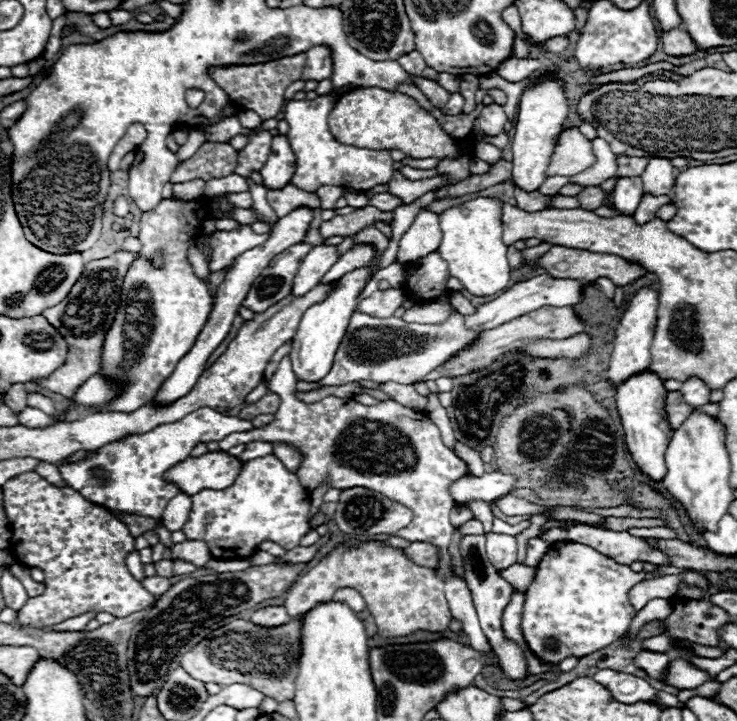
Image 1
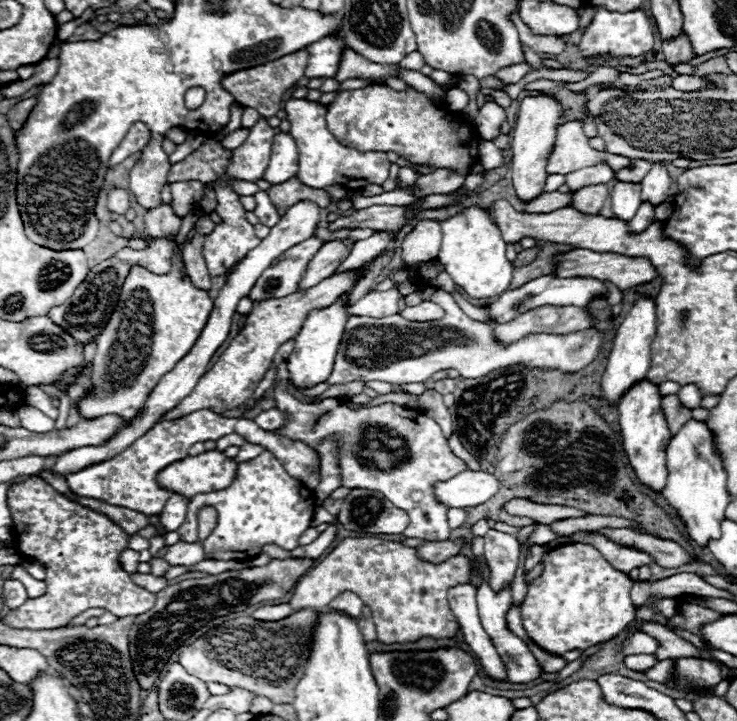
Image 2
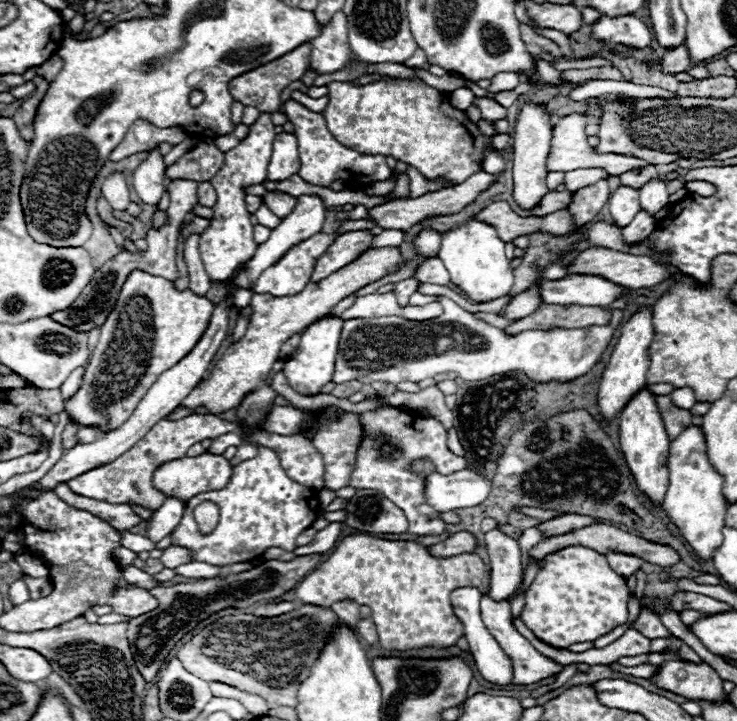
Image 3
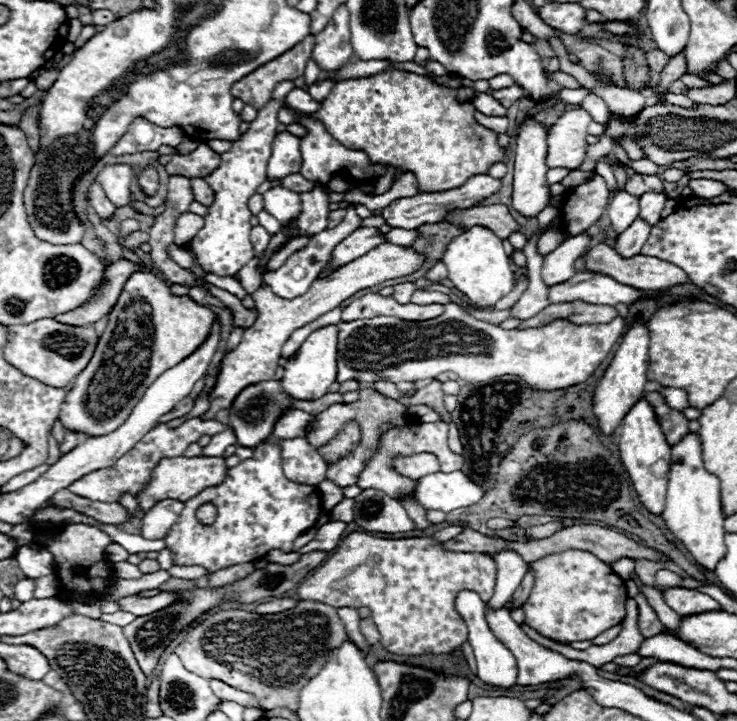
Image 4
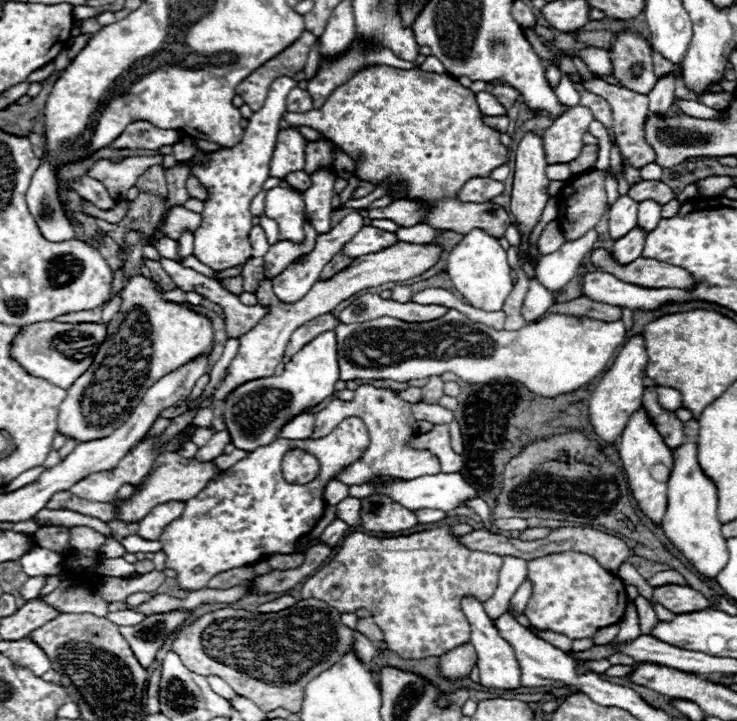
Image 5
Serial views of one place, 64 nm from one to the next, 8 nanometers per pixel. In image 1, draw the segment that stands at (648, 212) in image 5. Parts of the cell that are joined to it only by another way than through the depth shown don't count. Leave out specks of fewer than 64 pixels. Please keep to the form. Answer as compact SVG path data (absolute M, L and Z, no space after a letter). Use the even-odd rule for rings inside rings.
M648 158L648 166L642 174L644 192L668 194L674 186L674 166L668 158Z

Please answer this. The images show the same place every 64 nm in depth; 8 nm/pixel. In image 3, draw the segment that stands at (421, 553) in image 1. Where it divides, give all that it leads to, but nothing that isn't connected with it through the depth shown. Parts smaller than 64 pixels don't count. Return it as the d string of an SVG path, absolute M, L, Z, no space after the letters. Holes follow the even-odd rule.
M458 532L454 536L446 538L444 542L428 546L430 554L434 554L436 558L454 556L454 554L460 554L460 552L472 552L474 548L476 548L476 538L470 532Z

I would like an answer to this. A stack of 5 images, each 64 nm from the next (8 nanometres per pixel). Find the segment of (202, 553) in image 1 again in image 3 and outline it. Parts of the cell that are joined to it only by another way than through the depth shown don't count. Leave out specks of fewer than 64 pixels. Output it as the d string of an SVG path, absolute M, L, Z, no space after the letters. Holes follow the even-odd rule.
M170 546L164 550L164 554L160 556L162 564L166 568L176 568L176 566L182 566L182 564L188 564L194 560L194 554L192 550L184 548L184 546Z

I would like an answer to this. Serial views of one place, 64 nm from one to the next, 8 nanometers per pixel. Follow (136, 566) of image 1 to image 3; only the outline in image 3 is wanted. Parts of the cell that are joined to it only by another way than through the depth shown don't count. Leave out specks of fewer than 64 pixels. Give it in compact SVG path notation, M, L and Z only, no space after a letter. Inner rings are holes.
M118 548L118 550L114 550L116 554L116 560L118 560L118 564L122 564L122 566L132 566L132 562L134 562L134 558L138 558L138 554L134 554L132 550L128 550L128 548Z

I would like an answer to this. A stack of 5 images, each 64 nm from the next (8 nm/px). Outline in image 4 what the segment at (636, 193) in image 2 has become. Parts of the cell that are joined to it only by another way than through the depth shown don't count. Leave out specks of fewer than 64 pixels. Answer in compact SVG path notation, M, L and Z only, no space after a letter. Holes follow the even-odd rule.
M618 190L612 196L612 200L608 202L608 216L612 222L612 230L616 234L626 230L634 222L634 218L638 216L638 212L640 212L638 198L628 194L626 190Z

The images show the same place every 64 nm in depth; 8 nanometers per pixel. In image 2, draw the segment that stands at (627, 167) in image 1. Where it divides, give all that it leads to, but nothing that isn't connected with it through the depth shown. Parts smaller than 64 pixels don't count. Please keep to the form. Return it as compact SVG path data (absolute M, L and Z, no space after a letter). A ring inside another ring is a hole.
M632 160L632 166L628 168L622 168L616 172L616 180L624 180L624 182L640 182L648 170L650 170L652 162L646 162L646 160Z

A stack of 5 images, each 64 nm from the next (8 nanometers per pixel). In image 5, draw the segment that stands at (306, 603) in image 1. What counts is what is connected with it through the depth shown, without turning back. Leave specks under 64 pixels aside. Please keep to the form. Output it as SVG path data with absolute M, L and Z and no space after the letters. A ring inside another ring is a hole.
M448 526L398 538L374 538L362 532L352 532L342 540L334 556L302 584L300 596L304 600L324 600L338 612L354 612L360 608L370 610L374 622L384 634L386 648L402 658L418 660L426 656L442 656L444 652L468 642L470 624L460 610L460 600L462 596L472 594L480 602L486 602L496 590L500 566L502 558L498 554L478 556L478 550L468 550L460 546L458 538L448 534Z

